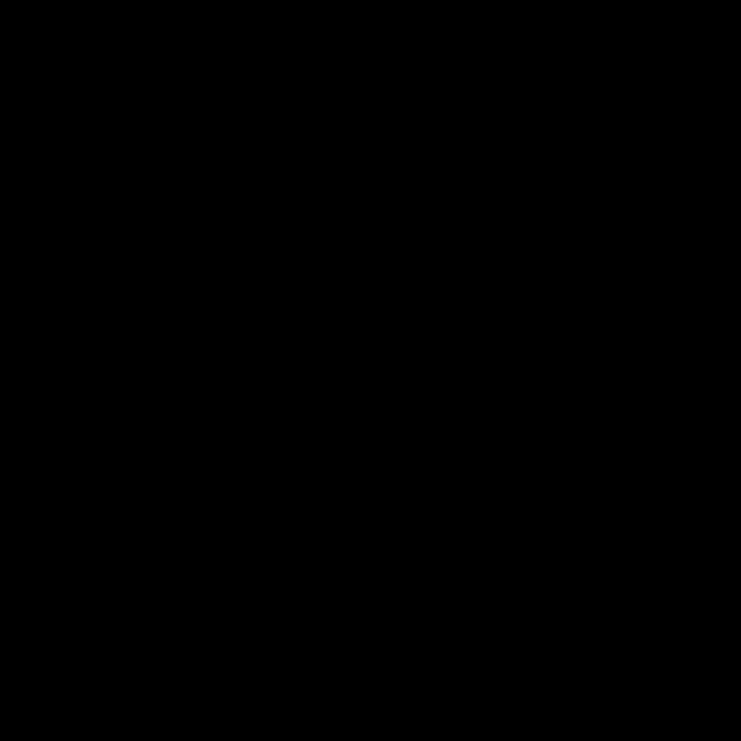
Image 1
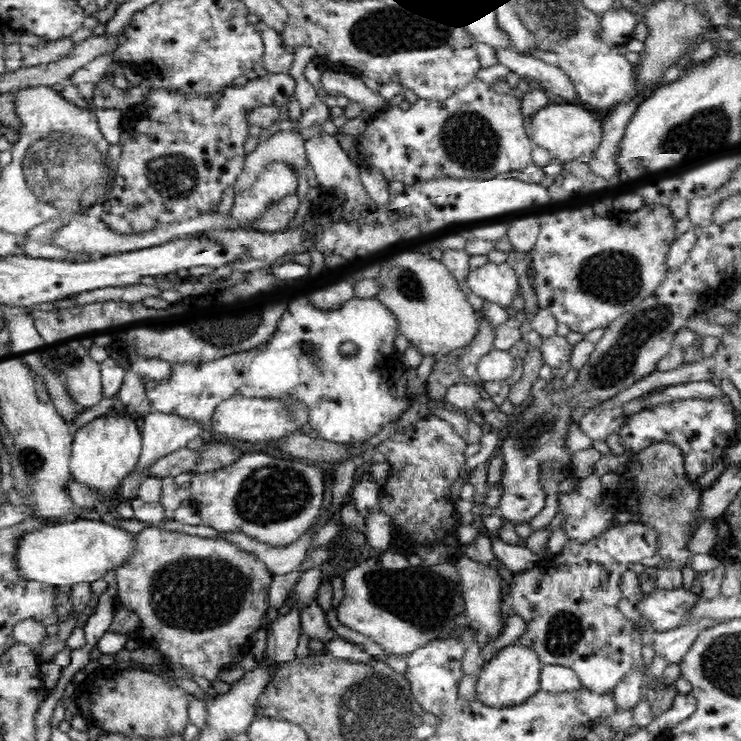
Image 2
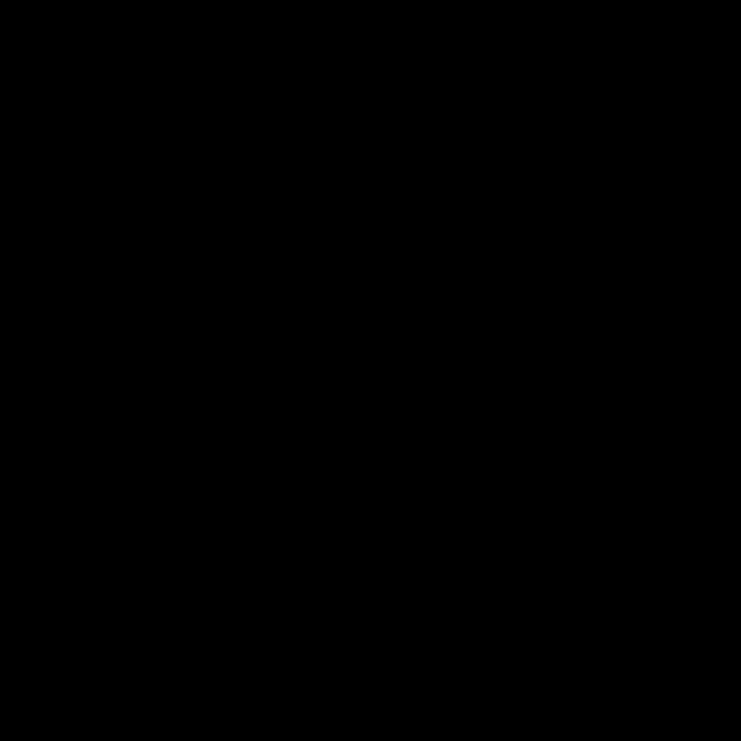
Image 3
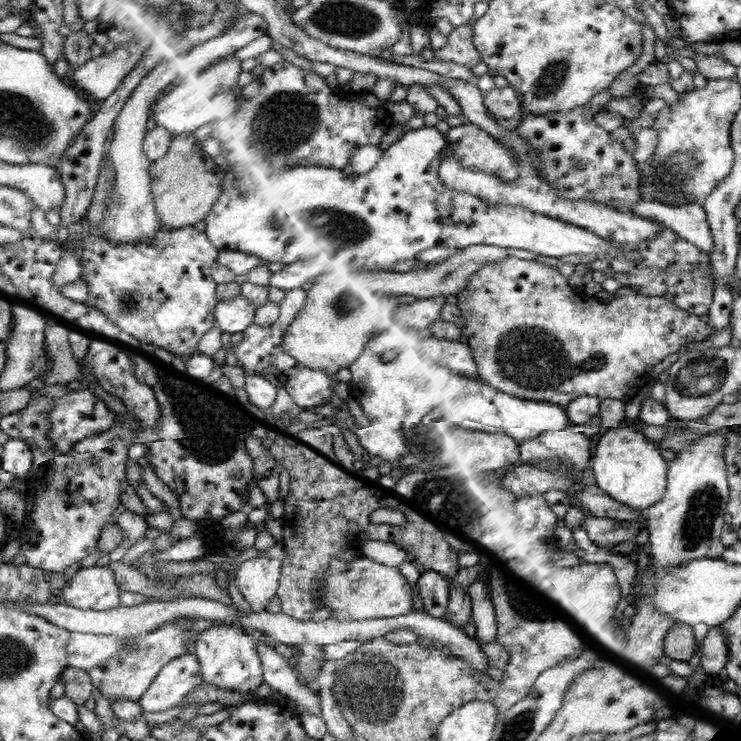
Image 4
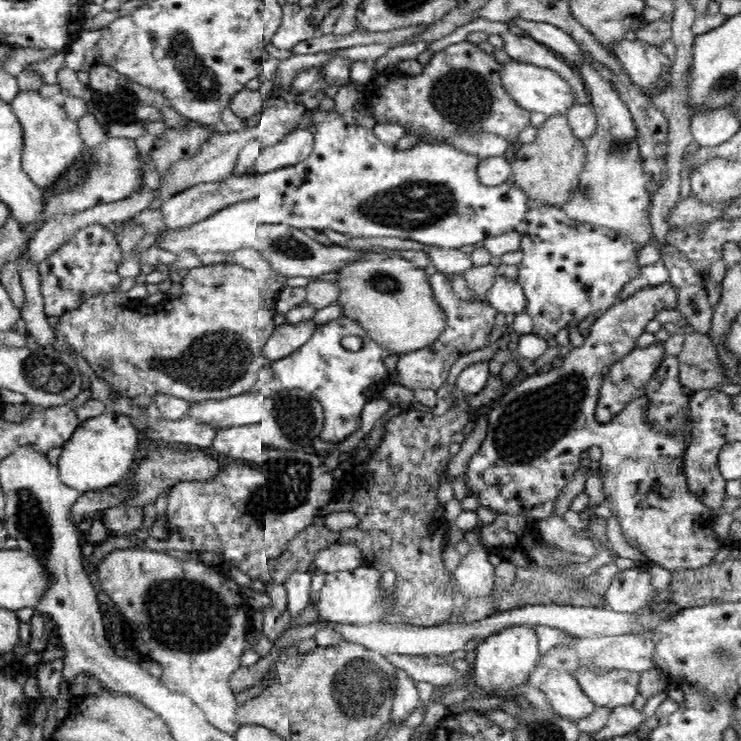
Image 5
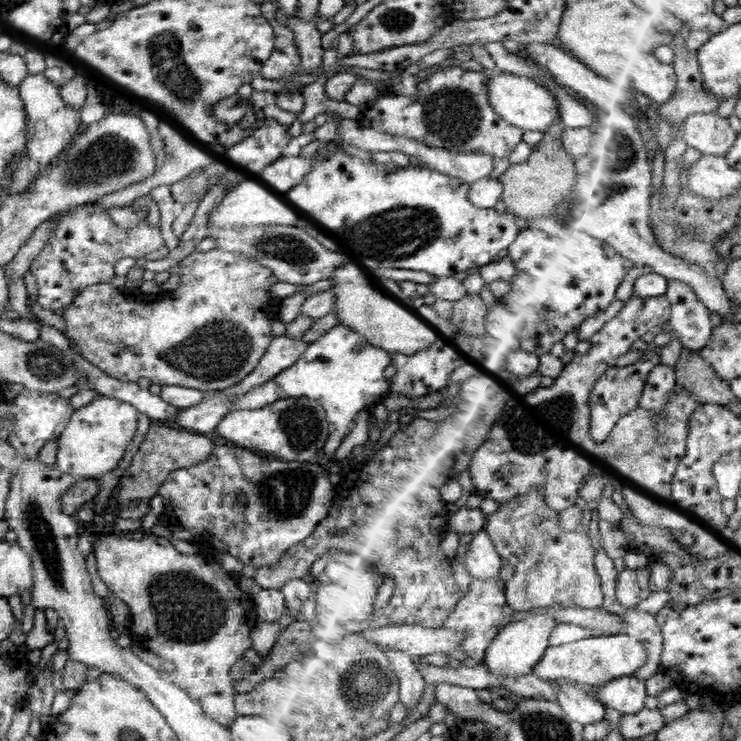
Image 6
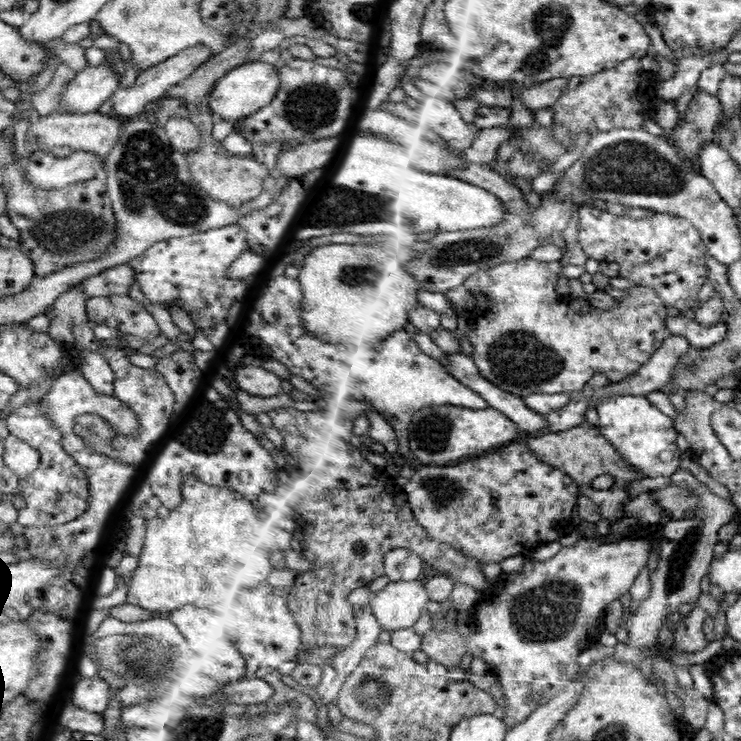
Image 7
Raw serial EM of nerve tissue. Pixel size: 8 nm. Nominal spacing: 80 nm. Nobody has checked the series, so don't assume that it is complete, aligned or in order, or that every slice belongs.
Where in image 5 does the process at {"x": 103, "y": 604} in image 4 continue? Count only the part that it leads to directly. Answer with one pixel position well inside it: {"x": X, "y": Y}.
{"x": 631, "y": 591}

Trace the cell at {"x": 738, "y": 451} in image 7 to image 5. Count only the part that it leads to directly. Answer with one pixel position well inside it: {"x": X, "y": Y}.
{"x": 39, "y": 510}

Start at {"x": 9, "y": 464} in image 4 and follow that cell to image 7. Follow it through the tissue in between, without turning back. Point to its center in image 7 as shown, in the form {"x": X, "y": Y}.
{"x": 20, "y": 459}

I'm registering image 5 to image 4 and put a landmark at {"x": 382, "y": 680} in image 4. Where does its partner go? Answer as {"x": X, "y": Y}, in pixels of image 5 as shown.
{"x": 351, "y": 686}

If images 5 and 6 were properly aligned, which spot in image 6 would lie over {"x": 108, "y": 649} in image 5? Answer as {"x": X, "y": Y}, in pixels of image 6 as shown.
{"x": 108, "y": 640}

